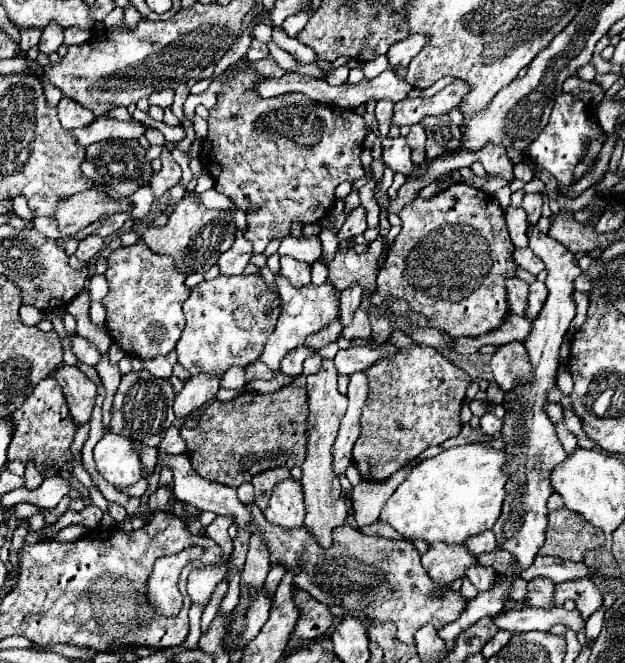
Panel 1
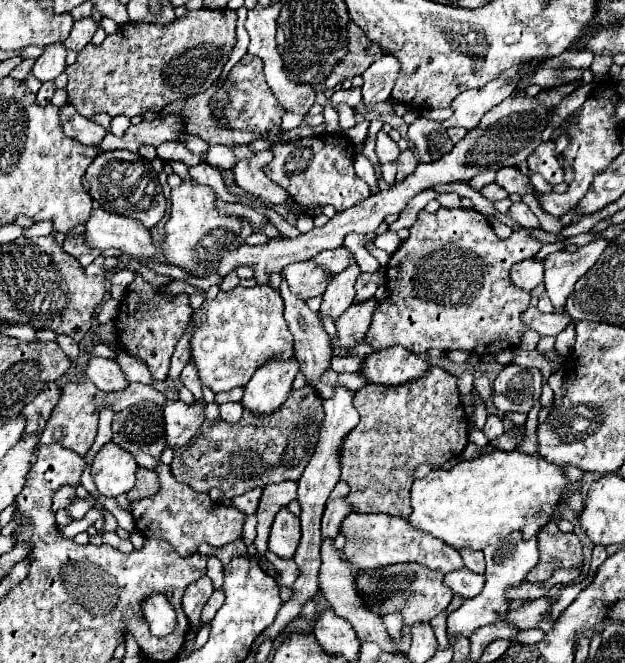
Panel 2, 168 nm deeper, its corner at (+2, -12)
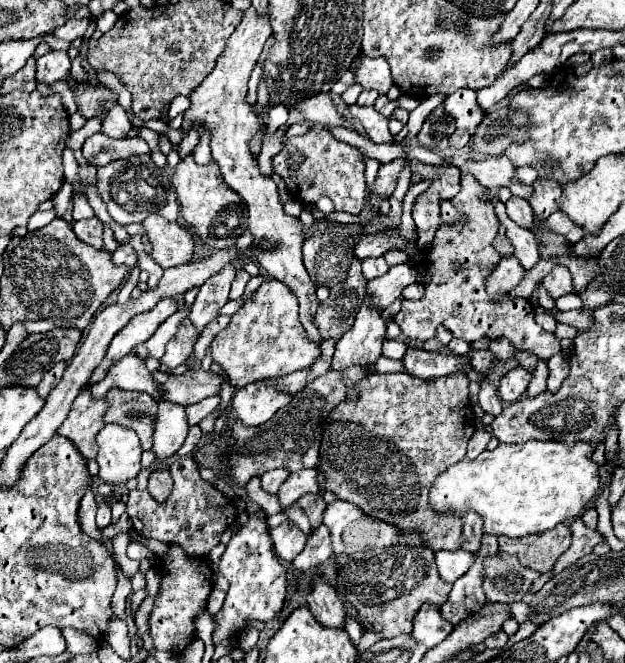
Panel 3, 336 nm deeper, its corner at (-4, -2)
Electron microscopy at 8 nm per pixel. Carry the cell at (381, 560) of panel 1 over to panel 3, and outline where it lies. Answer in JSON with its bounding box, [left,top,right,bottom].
[126,456,236,557]

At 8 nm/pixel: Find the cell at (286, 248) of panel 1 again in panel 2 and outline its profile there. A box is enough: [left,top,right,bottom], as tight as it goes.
[314,246,352,272]

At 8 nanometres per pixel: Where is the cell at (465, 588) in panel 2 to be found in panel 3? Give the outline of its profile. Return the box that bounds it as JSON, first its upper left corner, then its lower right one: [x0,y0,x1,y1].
[436,550,474,582]

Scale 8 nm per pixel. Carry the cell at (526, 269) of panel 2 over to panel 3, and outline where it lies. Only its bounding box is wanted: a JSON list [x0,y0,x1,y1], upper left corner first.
[486,256,526,298]

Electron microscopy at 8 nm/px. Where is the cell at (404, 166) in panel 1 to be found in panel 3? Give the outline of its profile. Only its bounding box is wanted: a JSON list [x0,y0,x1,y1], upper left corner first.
[350,104,394,144]

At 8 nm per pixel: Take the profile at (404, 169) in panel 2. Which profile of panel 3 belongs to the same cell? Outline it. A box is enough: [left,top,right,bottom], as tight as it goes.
[372,158,410,206]

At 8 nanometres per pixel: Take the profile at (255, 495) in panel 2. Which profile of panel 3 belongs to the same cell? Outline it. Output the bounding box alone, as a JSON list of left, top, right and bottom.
[260,470,288,494]

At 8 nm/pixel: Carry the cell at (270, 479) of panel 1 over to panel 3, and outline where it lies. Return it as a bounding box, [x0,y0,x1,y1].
[278,468,318,508]

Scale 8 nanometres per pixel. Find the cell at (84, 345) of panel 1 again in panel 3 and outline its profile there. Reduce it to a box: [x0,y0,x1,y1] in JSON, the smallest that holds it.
[90,354,158,398]

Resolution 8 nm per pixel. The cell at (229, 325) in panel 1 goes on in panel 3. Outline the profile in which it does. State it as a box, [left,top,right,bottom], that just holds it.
[210,280,320,388]

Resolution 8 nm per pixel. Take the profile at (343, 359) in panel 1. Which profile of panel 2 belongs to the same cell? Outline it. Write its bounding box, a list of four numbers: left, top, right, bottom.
[362,346,430,386]

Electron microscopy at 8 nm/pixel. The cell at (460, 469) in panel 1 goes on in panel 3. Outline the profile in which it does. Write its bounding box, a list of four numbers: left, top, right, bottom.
[430,442,600,538]

